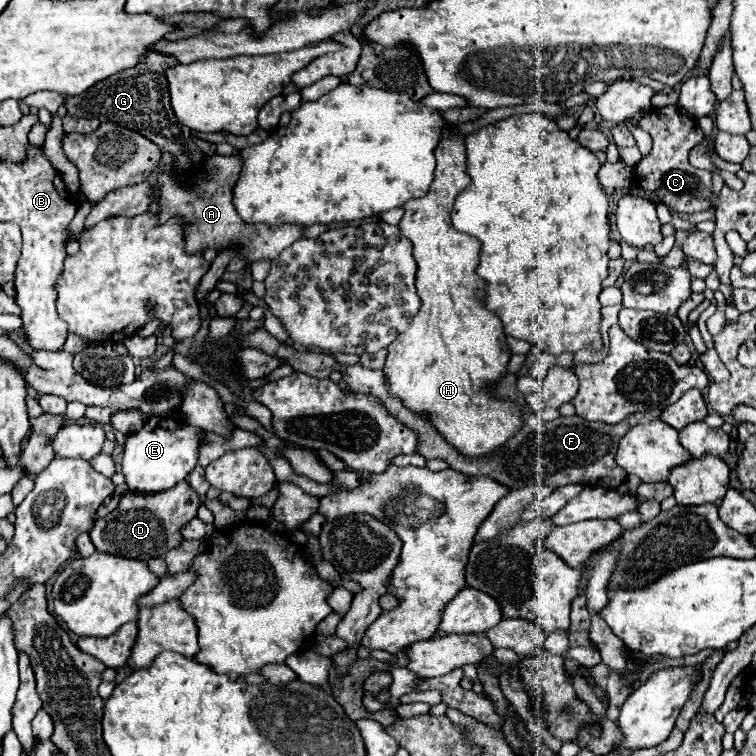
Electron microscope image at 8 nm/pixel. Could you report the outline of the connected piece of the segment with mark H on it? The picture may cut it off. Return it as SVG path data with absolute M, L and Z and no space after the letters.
M450 125L448 129L442 131L440 143L438 143L434 155L436 155L438 167L436 167L436 171L434 171L434 181L432 181L432 187L430 187L428 195L424 195L424 199L412 199L412 203L404 203L404 207L402 207L402 209L404 209L404 217L402 217L400 223L398 223L402 235L408 237L408 239L412 241L412 245L414 245L414 259L416 259L416 263L418 263L418 271L416 271L416 291L418 291L418 297L420 297L422 305L420 305L416 317L412 319L412 323L408 325L408 329L406 329L402 335L398 335L392 345L388 345L388 359L386 359L386 365L384 365L384 373L386 373L386 379L388 379L390 395L400 397L402 403L404 403L406 407L410 407L412 411L416 411L416 413L426 413L428 419L430 419L430 423L442 433L442 437L444 437L450 445L454 445L454 447L456 447L460 453L464 453L464 455L474 455L474 457L476 457L476 455L488 455L488 453L492 453L494 449L498 449L500 445L504 445L512 435L518 433L518 429L522 427L522 419L520 419L520 409L518 409L514 403L496 401L496 399L488 393L488 389L486 389L486 383L488 383L488 381L498 381L498 377L500 377L502 373L506 373L508 361L510 361L510 351L508 351L508 345L506 345L506 335L504 335L504 331L502 331L502 321L500 321L500 317L496 317L494 311L488 311L488 309L480 303L480 297L484 295L484 283L482 283L482 279L476 275L476 267L478 267L478 261L480 261L480 243L478 243L476 239L472 239L470 235L458 233L458 231L452 227L452 223L450 223L450 213L452 213L452 209L454 209L454 197L456 197L464 187L468 187L468 183L470 183L470 177L466 175L464 135L458 133L458 129Z

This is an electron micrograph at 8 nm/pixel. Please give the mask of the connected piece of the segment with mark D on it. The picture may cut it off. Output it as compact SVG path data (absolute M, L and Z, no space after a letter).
M178 483L172 491L162 491L156 495L142 495L142 493L126 493L120 499L120 505L102 519L96 519L90 539L96 551L112 553L128 559L148 561L154 557L164 557L170 549L178 547L182 539L182 525L196 517L196 509L200 507L200 499L188 483Z

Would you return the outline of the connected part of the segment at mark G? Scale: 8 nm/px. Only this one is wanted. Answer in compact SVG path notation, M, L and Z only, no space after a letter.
M146 53L142 63L138 63L136 67L120 71L104 81L98 81L94 87L90 87L82 95L66 97L66 95L56 95L50 91L40 91L40 93L28 95L24 101L30 107L38 107L38 109L44 107L52 115L58 111L60 105L66 105L70 115L98 119L98 121L112 121L116 125L134 129L140 135L144 135L146 139L150 139L152 143L156 143L160 147L160 151L170 151L174 157L174 163L178 163L178 167L184 167L184 171L186 171L190 167L198 167L202 153L194 145L190 129L176 119L176 115L170 107L170 93L168 93L168 81L166 81L164 71L168 67L172 67L174 63L176 63L174 59L168 59L160 53L150 53L150 55Z

